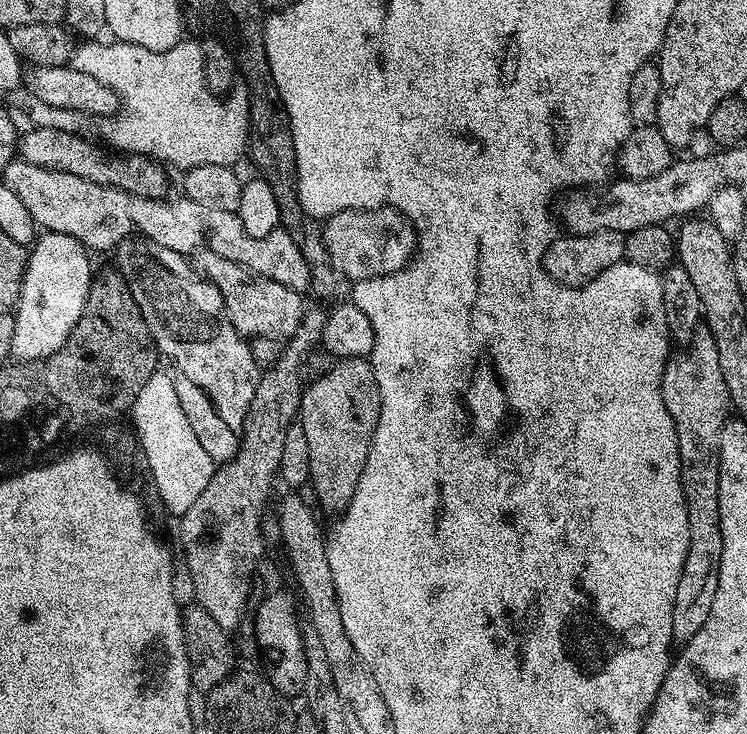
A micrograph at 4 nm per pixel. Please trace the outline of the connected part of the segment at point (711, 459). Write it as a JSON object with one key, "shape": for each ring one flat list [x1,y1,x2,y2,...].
{"shape":[[697,330,683,349,685,352,673,351,668,357,668,364,662,374,662,402,674,418,674,426,678,434,678,454,680,455,680,477,682,478,682,494,686,498,686,518,690,522,690,546,686,550,686,562,682,562,682,578,678,578,678,591,674,593,674,614,672,615,672,639,677,645,687,644,702,626,706,626,706,618,710,618,710,606,714,606,714,594,718,594,718,566,722,562,722,526,718,514,718,478,720,477,720,447,718,438,722,434,722,426,730,418,730,401,727,384,723,381,722,367,718,366,718,346,714,346,714,338,706,330]]}

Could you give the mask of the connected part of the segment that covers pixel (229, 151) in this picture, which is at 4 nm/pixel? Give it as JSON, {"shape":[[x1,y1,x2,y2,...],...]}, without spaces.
{"shape":[[191,38,179,40,176,45,170,50,166,50,162,54,157,54,154,50,146,50,145,48,133,48,130,44,122,44,119,42,112,42,109,48,99,48,96,42,88,42,85,46,77,47,76,55,74,57,74,67,82,70,86,74,90,74,90,78,98,78,98,82,102,82,110,90,114,90,117,96,120,97,122,110,117,111,114,118,104,118,99,121,100,132,104,136,108,136,108,140,116,148,121,148,121,153,124,154,154,154,155,159,160,162,169,162,179,170,187,170,194,166,229,166,230,162,236,162,239,156,243,157,246,152,246,145,248,143,248,129,250,127,250,100,247,95,232,96,233,94,220,95,212,91,204,83,204,60,203,50,201,48,201,41]]}

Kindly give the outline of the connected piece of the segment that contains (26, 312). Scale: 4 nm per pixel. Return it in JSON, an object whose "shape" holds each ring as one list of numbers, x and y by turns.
{"shape":[[44,232,31,245,28,253,28,265,22,282,20,300,14,305,14,338,12,339,12,356,16,360,44,360,64,345,66,338,72,336,78,318,82,318,82,310,86,306,88,291,92,285,94,267,88,261,89,249,74,238,57,232]]}

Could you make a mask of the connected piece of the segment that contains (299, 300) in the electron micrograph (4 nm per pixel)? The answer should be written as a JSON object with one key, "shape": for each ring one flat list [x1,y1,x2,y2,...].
{"shape":[[211,250,193,252,190,259,198,275,209,280,214,286,218,286,218,290,222,294,224,311,228,313,234,330,238,330,241,336,245,338,261,336,262,338,278,338,287,341,289,336,296,333,306,311,305,297,301,293,282,286,282,282,274,282,270,278,259,276,258,273,251,272,240,264,230,262,230,258,222,258,222,254,213,254]]}

